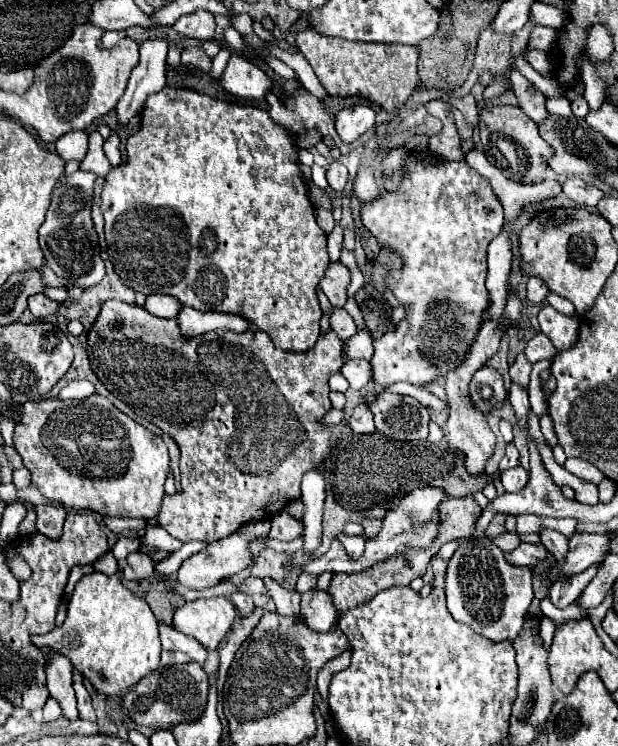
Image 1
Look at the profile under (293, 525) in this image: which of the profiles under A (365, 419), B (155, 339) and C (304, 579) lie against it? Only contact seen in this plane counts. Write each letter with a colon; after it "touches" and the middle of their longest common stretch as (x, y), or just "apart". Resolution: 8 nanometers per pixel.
A: apart
B: touches (277, 514)
C: apart

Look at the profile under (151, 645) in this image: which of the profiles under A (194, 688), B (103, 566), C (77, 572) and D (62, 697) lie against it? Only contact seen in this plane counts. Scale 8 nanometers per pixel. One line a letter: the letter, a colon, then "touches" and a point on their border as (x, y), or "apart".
A: touches (138, 681)
B: touches (106, 573)
C: touches (77, 582)
D: touches (64, 655)

